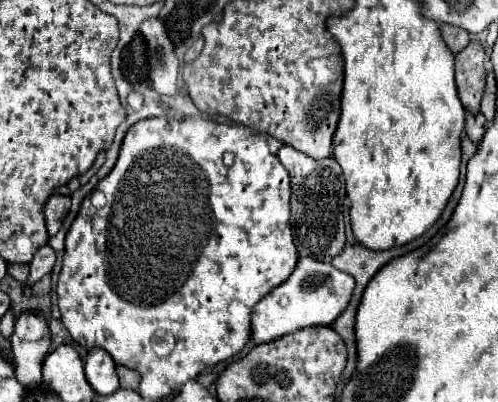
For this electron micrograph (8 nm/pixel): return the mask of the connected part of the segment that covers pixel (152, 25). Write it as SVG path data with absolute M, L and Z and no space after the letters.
M150 18L140 26L140 32L148 46L148 64L150 64L150 80L152 88L158 94L186 94L178 88L178 58L174 54L174 44L170 42L162 22L158 18Z

